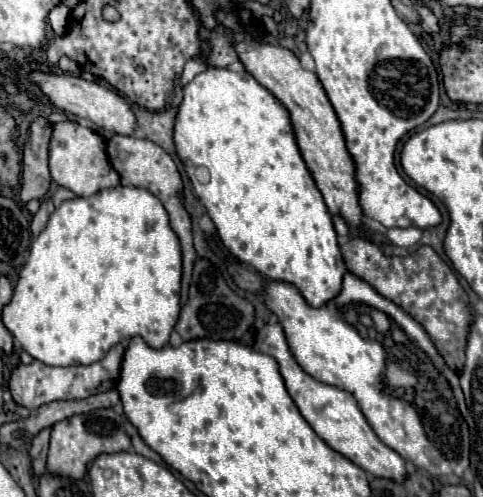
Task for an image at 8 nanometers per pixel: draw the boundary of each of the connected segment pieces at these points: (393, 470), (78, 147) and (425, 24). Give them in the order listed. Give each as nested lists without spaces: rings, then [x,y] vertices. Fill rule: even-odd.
[[[266,323],[256,337],[256,349],[262,353],[272,355],[278,365],[280,365],[280,373],[286,381],[286,389],[290,393],[290,397],[294,399],[294,403],[298,405],[302,417],[310,423],[310,427],[338,453],[342,453],[344,457],[348,457],[352,463],[356,463],[358,467],[362,467],[364,471],[376,475],[376,477],[386,477],[386,479],[394,479],[394,481],[404,481],[406,477],[406,467],[404,467],[404,459],[390,449],[388,445],[384,445],[376,433],[372,431],[372,427],[368,425],[368,421],[364,419],[358,403],[354,401],[354,397],[338,387],[320,383],[316,379],[312,379],[294,359],[294,355],[288,349],[284,331],[280,323]]]
[[[74,121],[54,125],[54,133],[50,139],[50,173],[58,185],[74,191],[80,197],[90,197],[100,189],[116,187],[120,183],[120,175],[112,169],[106,157],[104,139],[96,131],[80,127]],[[82,131],[86,131],[84,137]]]
[[[416,5],[416,9],[418,9],[420,17],[422,17],[422,29],[426,33],[432,33],[432,35],[440,33],[440,25],[438,25],[438,19],[434,17],[434,13],[428,7],[420,7],[420,5]]]

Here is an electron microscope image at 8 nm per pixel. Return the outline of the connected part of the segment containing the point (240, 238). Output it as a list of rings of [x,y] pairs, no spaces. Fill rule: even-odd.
[[[208,67],[186,87],[176,115],[174,143],[194,193],[214,221],[226,249],[272,281],[292,283],[312,307],[322,307],[342,289],[346,265],[340,255],[332,215],[318,191],[294,137],[288,109],[248,71]]]

